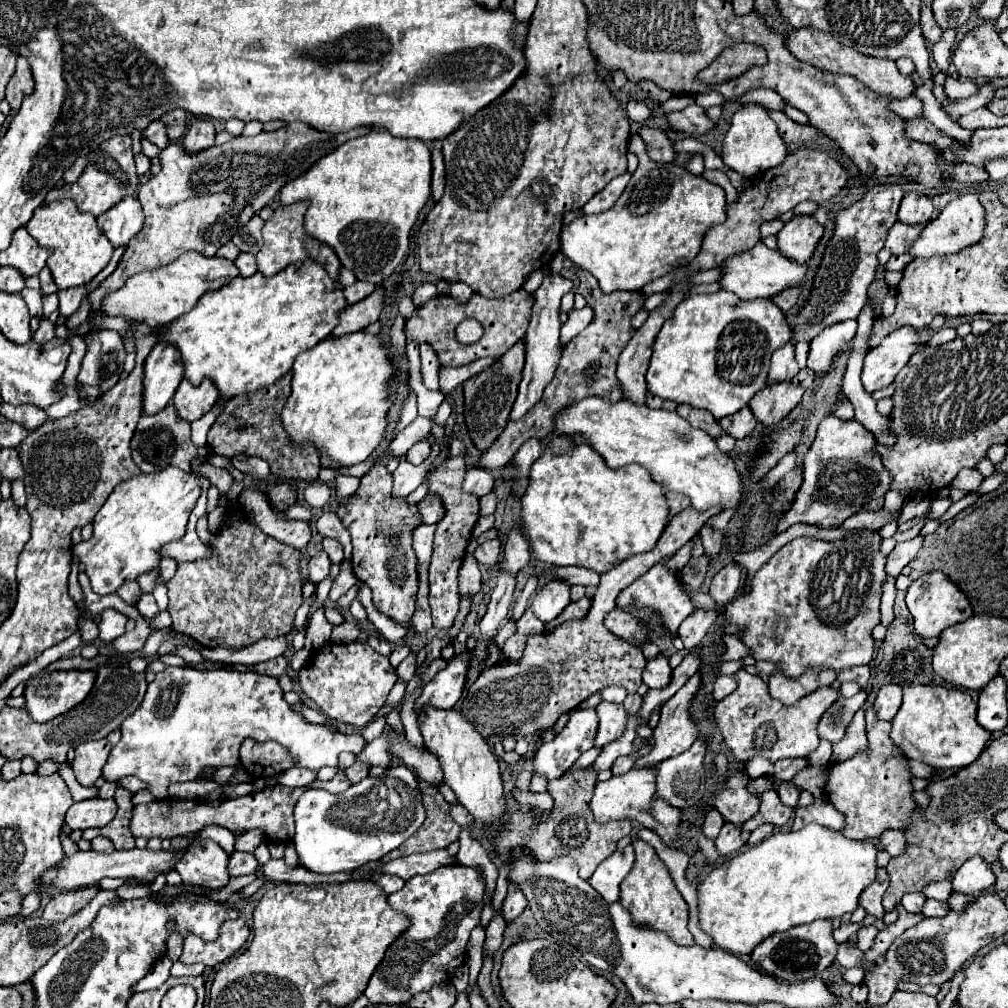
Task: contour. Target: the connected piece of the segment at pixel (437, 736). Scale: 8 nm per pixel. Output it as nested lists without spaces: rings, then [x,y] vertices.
[[[428,708],[428,718],[422,722],[420,730],[426,748],[438,758],[444,772],[444,782],[454,790],[458,802],[466,806],[474,820],[484,822],[484,830],[492,830],[492,824],[508,814],[508,804],[504,798],[504,782],[498,760],[486,740],[456,710]]]

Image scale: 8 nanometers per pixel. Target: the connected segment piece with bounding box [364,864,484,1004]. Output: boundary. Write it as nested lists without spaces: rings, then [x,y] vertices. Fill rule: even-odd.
[[[442,866],[432,874],[412,876],[402,890],[388,896],[388,904],[398,912],[404,912],[410,918],[408,928],[388,946],[384,960],[374,970],[364,996],[370,1004],[408,1004],[416,994],[428,992],[432,986],[448,982],[454,978],[458,966],[464,964],[464,952],[472,928],[480,922],[484,902],[484,882],[478,878],[476,870],[470,866]]]

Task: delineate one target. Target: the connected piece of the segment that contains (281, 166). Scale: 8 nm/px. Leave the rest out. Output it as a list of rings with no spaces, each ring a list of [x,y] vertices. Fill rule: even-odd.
[[[290,122],[286,126],[282,126],[280,130],[274,132],[260,132],[252,138],[248,136],[238,136],[232,138],[230,142],[222,144],[222,146],[212,146],[200,152],[186,152],[180,144],[176,142],[168,142],[166,148],[160,150],[160,164],[162,170],[160,174],[152,176],[150,182],[140,186],[138,198],[142,202],[142,210],[146,216],[144,228],[142,232],[130,240],[130,244],[126,246],[126,252],[122,256],[122,260],[118,262],[118,268],[94,290],[88,294],[90,300],[90,316],[88,316],[88,324],[90,324],[90,332],[100,330],[98,324],[100,320],[108,318],[106,314],[100,312],[102,300],[116,292],[120,286],[124,286],[124,282],[128,278],[132,278],[136,272],[146,272],[146,270],[156,270],[162,268],[166,264],[172,264],[178,256],[182,256],[188,250],[196,250],[204,256],[216,256],[218,248],[222,248],[238,228],[242,228],[256,212],[260,212],[276,194],[278,190],[288,182],[294,180],[296,176],[304,174],[316,160],[320,160],[322,156],[326,156],[328,152],[332,152],[334,148],[338,148],[340,144],[364,136],[372,132],[372,126],[360,126],[354,128],[350,132],[344,134],[330,134],[330,132],[320,132],[314,130],[312,126],[304,124],[304,122]]]

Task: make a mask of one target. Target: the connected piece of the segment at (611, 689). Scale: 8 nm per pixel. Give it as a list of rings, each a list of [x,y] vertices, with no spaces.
[[[608,686],[602,690],[602,700],[606,700],[606,702],[620,704],[624,698],[626,698],[626,690],[620,686]]]

